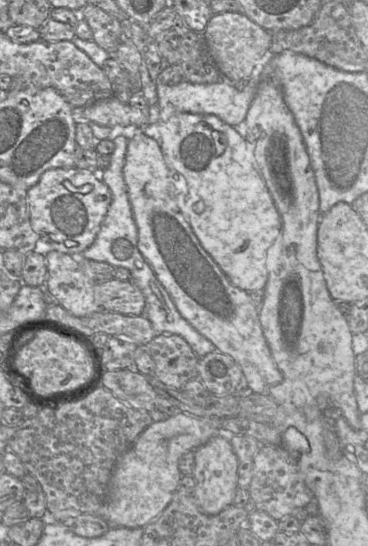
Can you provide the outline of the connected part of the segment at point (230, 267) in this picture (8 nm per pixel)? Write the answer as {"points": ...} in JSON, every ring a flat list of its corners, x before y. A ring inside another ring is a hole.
{"points":[[115,96,88,104,77,111,78,119,87,119,106,127,135,125,155,139,172,169,186,180,188,193,184,202,185,218,202,248,211,256,232,285,247,292,263,291,267,280,267,252,281,235,282,221,252,151,251,144,233,126,211,114,175,113,166,121,149,124,149,117,133,110]]}

